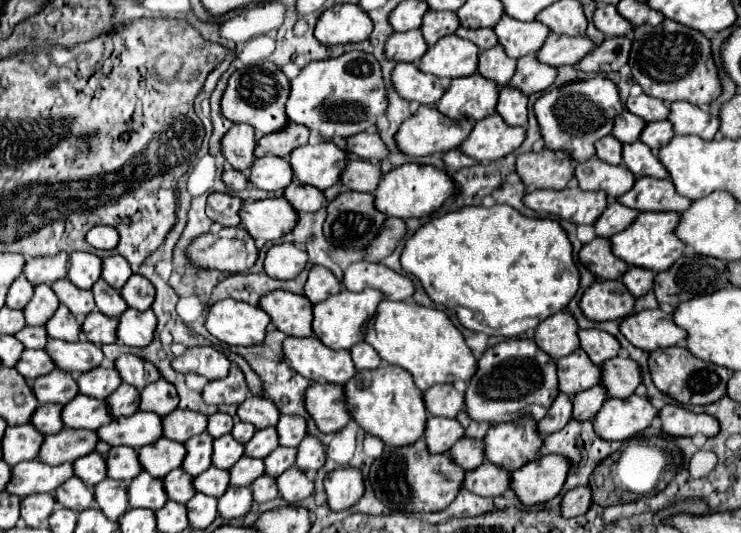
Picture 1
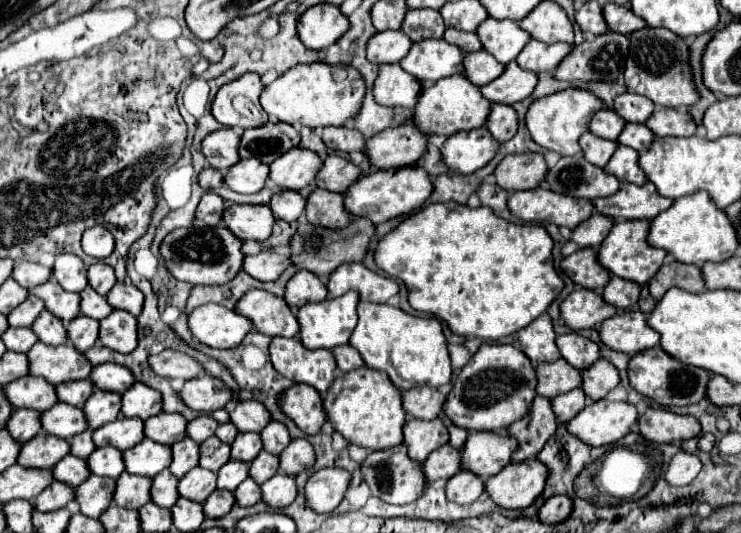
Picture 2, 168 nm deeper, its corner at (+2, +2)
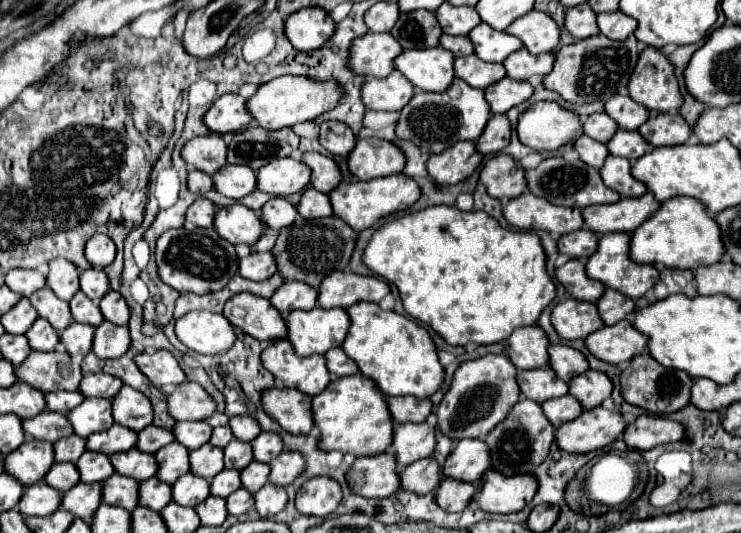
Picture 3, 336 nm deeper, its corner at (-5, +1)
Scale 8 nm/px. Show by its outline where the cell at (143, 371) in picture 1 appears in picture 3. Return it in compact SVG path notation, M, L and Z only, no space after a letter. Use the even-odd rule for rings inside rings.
M97 372L97 374L87 374L83 380L81 380L81 386L79 390L91 398L91 396L97 396L97 398L109 398L113 400L113 396L121 390L123 382L121 378L113 376L113 374L105 374L105 372Z

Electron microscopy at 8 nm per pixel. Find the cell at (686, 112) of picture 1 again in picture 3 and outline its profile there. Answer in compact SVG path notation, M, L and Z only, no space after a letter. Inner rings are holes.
M657 112L651 114L651 118L639 128L639 132L651 146L677 146L685 144L693 130L681 114Z

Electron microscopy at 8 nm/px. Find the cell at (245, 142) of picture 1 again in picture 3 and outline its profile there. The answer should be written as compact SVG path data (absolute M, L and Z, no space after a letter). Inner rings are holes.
M219 134L197 136L185 144L181 156L189 166L215 174L227 164L227 144Z

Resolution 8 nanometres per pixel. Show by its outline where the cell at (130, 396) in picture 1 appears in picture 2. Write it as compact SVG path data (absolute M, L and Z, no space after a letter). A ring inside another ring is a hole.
M94 391L84 403L82 411L86 413L86 421L90 421L90 429L98 429L110 421L116 421L120 415L120 395L110 391Z

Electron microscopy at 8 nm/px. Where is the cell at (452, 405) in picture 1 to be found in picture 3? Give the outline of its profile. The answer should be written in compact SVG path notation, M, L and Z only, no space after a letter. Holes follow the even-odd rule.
M401 396L389 398L389 410L397 424L401 422L425 422L427 416L433 412L433 404L429 398L415 398L415 396Z

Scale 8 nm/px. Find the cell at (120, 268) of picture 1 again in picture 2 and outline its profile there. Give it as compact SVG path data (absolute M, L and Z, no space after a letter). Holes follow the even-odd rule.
M102 261L90 265L86 277L88 277L88 285L100 295L106 295L112 289L112 285L116 283L114 269L110 265L104 265Z

